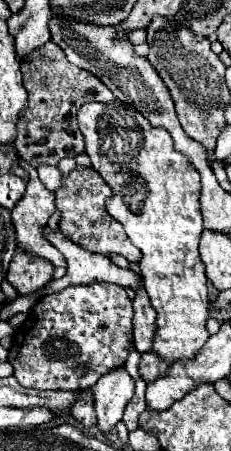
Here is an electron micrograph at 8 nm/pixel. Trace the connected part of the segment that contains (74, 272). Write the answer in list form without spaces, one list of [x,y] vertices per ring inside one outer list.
[[[49,226],[43,228],[43,236],[45,236],[45,240],[47,240],[49,244],[53,244],[53,246],[55,246],[59,252],[63,252],[63,256],[67,258],[67,274],[65,274],[63,278],[59,278],[59,280],[51,280],[51,282],[45,286],[47,294],[59,292],[61,288],[67,288],[67,286],[71,286],[71,284],[95,284],[95,282],[115,282],[115,284],[119,284],[119,286],[123,286],[123,288],[131,288],[133,292],[137,292],[137,288],[139,288],[139,284],[141,284],[141,278],[139,278],[139,274],[135,274],[133,270],[121,270],[119,266],[115,266],[113,262],[109,262],[107,256],[101,256],[101,254],[93,254],[93,252],[83,250],[81,246],[77,246],[77,244],[71,242],[69,238],[65,238],[59,230],[51,230]]]

